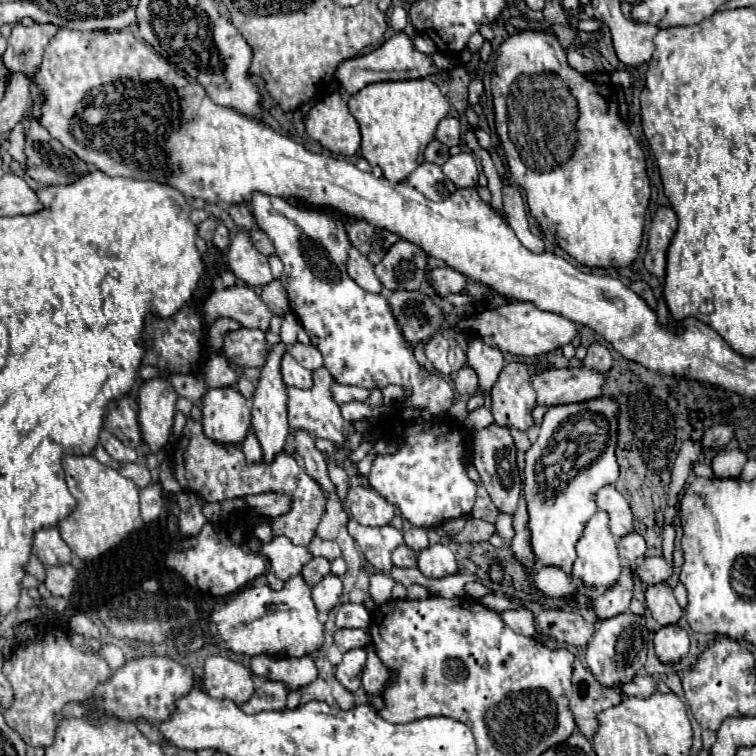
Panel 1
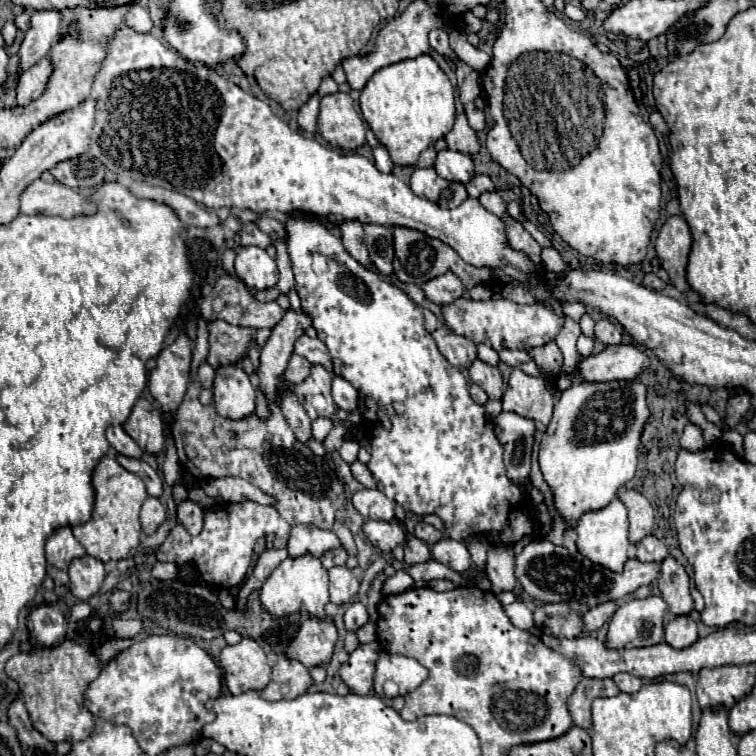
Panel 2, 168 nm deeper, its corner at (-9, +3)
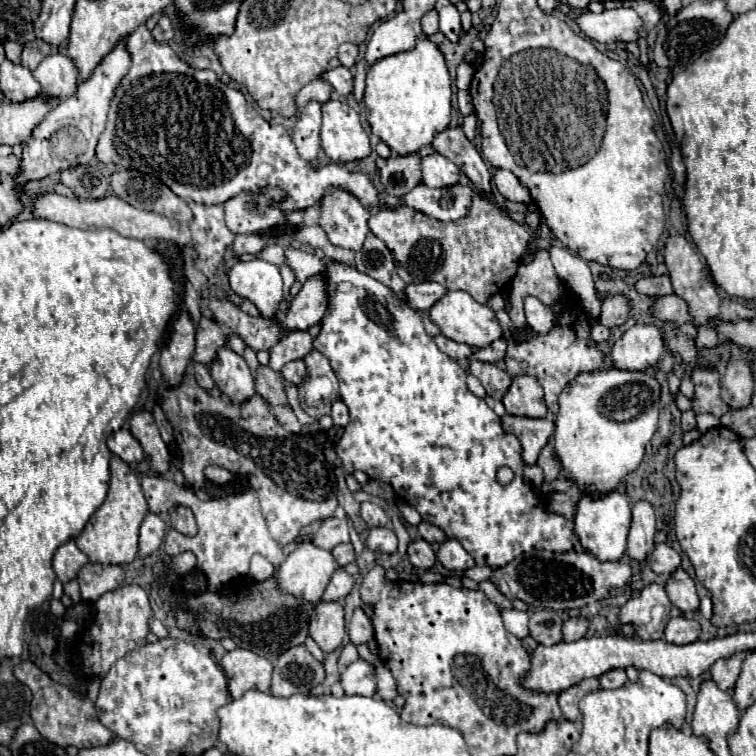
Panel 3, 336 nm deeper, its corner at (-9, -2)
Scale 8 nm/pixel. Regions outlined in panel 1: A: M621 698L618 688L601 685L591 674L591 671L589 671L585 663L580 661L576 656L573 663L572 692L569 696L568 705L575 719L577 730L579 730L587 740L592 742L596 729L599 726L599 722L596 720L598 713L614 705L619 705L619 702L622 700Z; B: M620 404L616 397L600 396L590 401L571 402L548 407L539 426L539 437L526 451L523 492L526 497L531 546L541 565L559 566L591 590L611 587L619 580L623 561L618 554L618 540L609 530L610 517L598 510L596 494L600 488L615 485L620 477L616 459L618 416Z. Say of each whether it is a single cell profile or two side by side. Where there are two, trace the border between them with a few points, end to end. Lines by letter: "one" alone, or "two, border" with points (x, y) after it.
A: one
B: two, border (598, 510), (586, 522), (583, 534), (576, 541), (575, 558), (571, 566), (572, 573)

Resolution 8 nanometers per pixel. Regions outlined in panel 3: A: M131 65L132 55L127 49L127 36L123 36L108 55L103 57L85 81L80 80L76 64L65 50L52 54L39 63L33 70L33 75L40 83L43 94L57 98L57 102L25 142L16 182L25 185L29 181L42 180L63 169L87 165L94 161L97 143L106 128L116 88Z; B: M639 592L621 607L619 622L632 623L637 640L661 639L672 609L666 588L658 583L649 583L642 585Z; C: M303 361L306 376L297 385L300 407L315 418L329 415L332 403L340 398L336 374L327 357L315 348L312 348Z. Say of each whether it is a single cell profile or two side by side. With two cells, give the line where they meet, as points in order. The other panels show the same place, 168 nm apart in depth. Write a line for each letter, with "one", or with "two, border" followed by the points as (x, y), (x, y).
A: two, border (81, 81), (74, 94), (57, 100)
B: one
C: one

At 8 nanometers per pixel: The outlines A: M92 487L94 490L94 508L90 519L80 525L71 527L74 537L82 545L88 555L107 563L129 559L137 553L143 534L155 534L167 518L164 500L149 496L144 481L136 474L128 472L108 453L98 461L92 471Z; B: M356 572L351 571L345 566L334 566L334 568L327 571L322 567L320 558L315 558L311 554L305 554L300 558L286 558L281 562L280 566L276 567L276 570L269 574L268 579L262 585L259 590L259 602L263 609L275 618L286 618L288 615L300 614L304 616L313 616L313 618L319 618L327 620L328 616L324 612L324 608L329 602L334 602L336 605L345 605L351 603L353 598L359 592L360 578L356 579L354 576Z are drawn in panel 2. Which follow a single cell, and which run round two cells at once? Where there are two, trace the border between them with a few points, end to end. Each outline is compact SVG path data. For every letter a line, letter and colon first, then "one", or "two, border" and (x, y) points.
A: two, border (148, 495), (143, 501), (139, 512), (142, 534)
B: two, border (328, 571), (328, 586), (329, 601)

